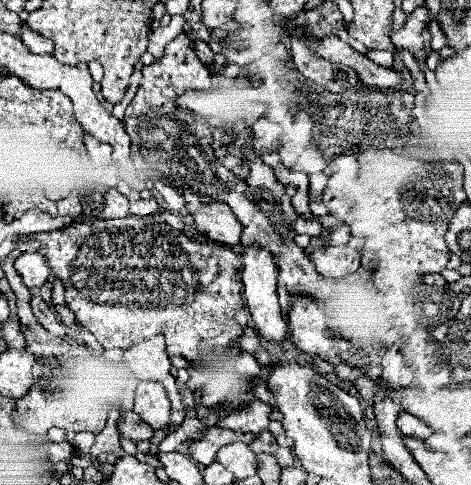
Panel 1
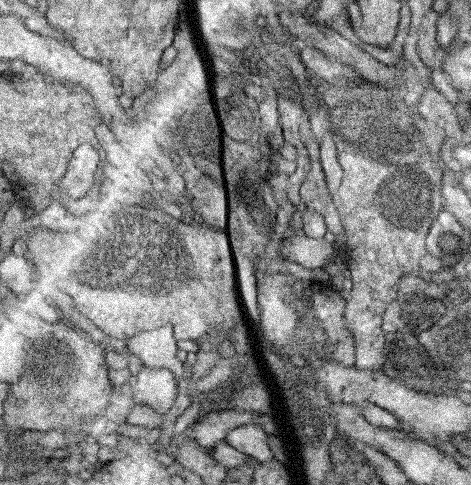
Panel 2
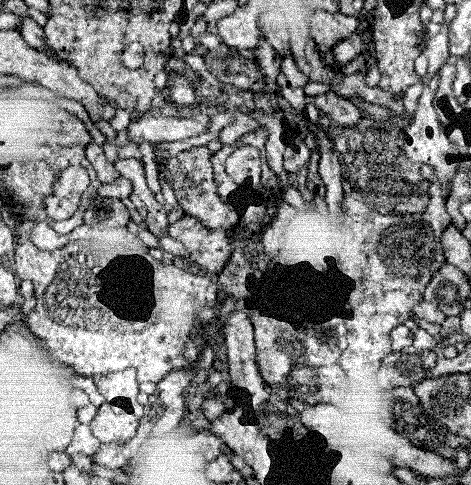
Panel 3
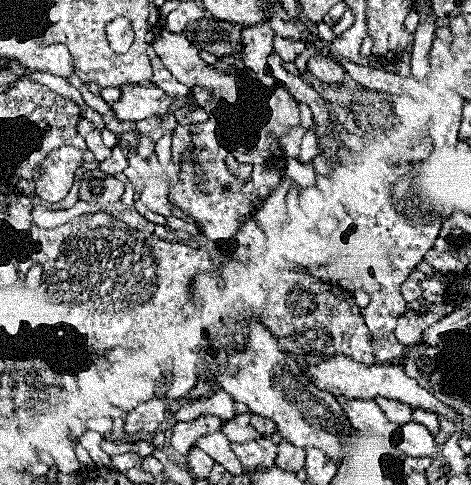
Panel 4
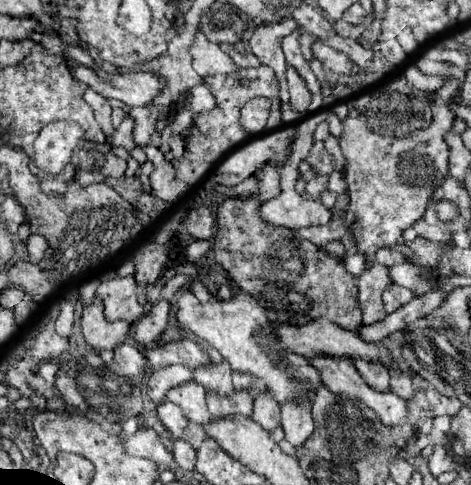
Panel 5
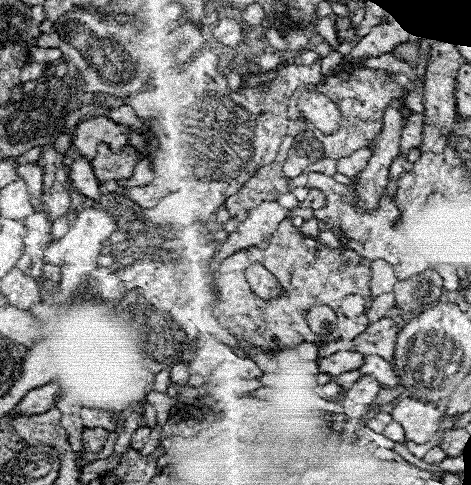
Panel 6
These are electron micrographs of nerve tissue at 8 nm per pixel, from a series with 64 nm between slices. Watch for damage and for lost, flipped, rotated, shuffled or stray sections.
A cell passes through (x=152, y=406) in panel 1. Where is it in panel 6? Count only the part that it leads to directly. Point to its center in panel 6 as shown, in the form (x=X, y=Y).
(x=89, y=132)

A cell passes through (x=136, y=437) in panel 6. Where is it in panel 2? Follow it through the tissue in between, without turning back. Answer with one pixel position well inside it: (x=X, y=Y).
(x=411, y=285)

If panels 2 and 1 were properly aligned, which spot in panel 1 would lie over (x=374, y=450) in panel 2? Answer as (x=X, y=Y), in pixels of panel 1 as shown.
(x=406, y=457)

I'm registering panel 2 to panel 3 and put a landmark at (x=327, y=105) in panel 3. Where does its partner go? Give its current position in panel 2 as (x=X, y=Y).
(x=313, y=60)

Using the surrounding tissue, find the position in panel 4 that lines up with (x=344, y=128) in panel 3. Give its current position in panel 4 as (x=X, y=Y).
(x=337, y=93)

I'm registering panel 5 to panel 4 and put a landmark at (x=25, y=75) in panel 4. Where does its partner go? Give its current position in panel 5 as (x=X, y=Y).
(x=37, y=41)

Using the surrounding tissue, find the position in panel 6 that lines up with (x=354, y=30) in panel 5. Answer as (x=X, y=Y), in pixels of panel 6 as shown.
(x=380, y=428)

